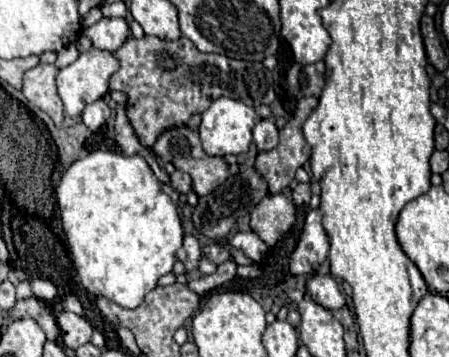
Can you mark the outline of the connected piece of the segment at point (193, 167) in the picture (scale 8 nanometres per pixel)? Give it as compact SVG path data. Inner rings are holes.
M181 126L181 128L169 128L167 132L163 132L159 136L159 140L153 146L153 152L159 154L165 162L171 162L177 170L187 172L193 178L193 190L197 192L197 196L207 196L211 194L219 184L223 184L223 180L227 180L229 170L223 158L219 156L207 156L201 148L199 142L199 134L189 130L189 126Z

